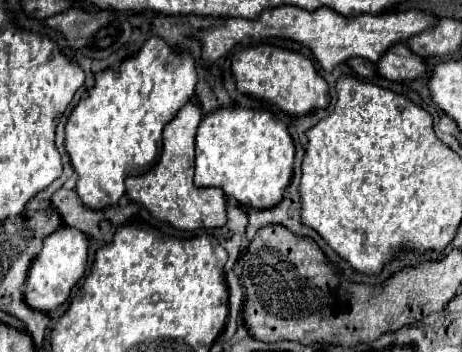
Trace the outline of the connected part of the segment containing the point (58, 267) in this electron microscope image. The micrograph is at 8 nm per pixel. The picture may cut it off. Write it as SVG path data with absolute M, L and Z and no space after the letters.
M61 226L51 236L43 240L43 250L33 260L33 266L29 270L27 282L25 282L25 300L31 308L49 312L59 308L71 294L71 288L77 284L77 280L85 274L87 268L87 236L79 232L77 228Z

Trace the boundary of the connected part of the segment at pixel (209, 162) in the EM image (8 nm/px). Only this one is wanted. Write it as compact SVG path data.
M219 108L201 120L195 139L195 184L219 186L249 208L273 208L293 176L295 144L287 126L267 110Z

